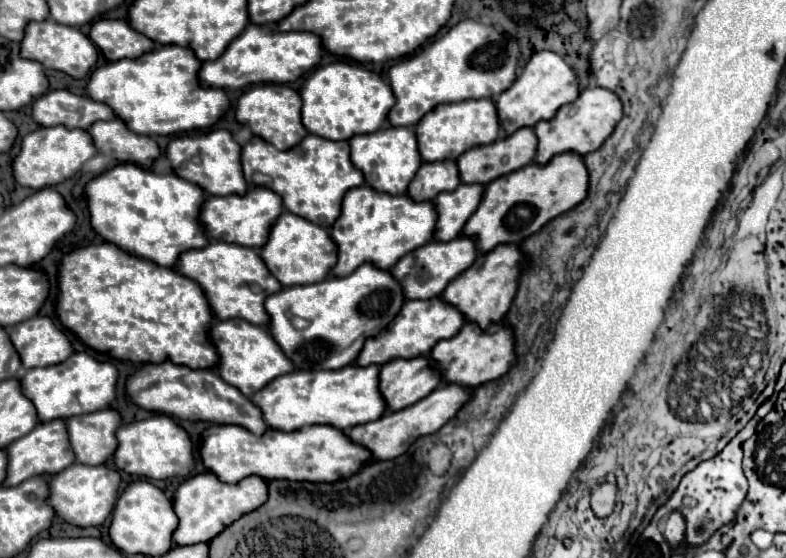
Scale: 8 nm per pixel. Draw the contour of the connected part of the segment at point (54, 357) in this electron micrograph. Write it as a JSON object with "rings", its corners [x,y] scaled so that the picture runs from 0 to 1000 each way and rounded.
{"rings":[[[45,566],[11,584],[9,599],[27,638],[29,659],[78,652],[93,634],[85,602],[57,566]]]}

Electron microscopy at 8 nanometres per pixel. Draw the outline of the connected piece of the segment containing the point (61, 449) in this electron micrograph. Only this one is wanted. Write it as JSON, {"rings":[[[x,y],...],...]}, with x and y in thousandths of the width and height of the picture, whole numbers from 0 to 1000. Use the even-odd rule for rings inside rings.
{"rings":[[[65,753],[57,760],[47,760],[34,781],[9,799],[9,817],[11,817],[11,828],[9,828],[9,853],[4,860],[4,871],[22,871],[32,864],[34,857],[55,853],[55,849],[70,853],[95,828],[95,817],[88,799],[88,785],[85,785],[83,753]]]}

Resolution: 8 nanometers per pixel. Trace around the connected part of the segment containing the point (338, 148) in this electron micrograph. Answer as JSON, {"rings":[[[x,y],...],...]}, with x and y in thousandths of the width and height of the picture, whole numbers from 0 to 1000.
{"rings":[[[391,240],[378,262],[368,269],[352,269],[340,251],[324,244],[307,269],[307,297],[316,330],[322,326],[324,332],[333,332],[328,326],[328,308],[345,315],[345,341],[358,351],[360,369],[368,380],[411,409],[419,409],[431,387],[436,348],[444,337],[454,337],[462,330],[462,312],[444,287],[444,258],[424,254],[401,240]]]}

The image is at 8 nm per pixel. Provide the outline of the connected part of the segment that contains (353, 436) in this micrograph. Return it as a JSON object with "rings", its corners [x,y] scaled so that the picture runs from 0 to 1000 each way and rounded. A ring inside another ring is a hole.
{"rings":[[[561,688],[548,706],[536,713],[531,724],[518,728],[508,738],[492,738],[482,753],[475,753],[475,756],[467,756],[467,760],[459,760],[459,763],[449,763],[439,778],[447,792],[472,806],[475,824],[497,824],[497,821],[505,821],[505,817],[515,814],[520,806],[520,799],[533,781],[543,781],[543,778],[556,774],[571,749],[576,749],[581,742],[581,735],[597,713],[599,713],[599,699],[587,695],[581,688]]]}

